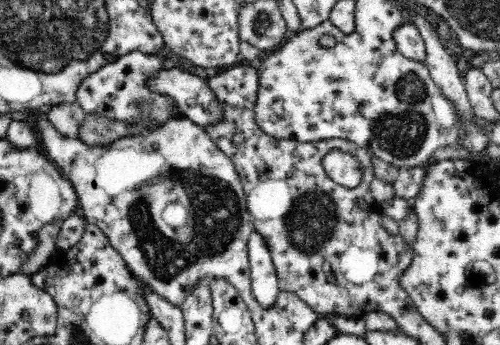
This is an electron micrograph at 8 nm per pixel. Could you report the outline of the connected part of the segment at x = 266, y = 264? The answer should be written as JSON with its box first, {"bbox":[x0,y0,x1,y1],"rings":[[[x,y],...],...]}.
{"bbox":[248,228,279,306],"rings":[[[254,228],[248,236],[248,259],[253,294],[264,306],[273,306],[272,302],[279,290],[277,269],[267,237]]]}

